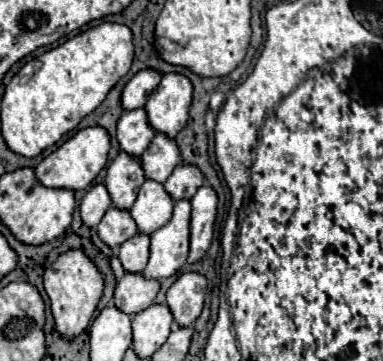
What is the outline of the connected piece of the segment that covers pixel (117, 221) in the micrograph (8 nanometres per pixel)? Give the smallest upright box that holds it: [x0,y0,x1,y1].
[96,206,138,248]

